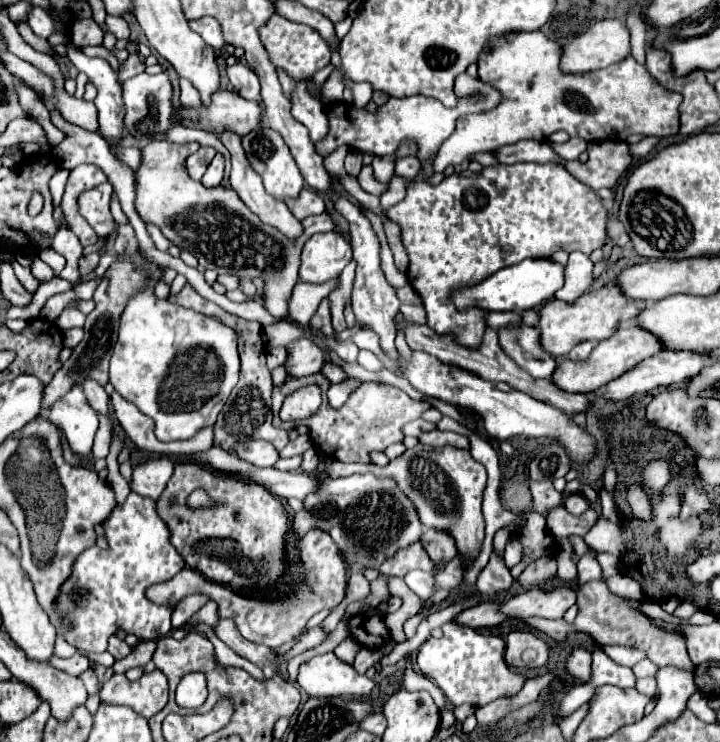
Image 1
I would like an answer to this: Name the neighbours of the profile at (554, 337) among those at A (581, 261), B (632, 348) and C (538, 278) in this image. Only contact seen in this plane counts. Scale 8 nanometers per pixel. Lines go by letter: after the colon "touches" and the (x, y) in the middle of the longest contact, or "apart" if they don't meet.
A: touches (573, 300)
B: touches (614, 330)
C: touches (546, 301)

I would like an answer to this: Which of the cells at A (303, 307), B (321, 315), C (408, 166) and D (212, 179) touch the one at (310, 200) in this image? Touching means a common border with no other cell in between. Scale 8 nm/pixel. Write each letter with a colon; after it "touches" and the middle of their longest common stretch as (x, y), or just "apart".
A: apart
B: apart
C: apart
D: apart

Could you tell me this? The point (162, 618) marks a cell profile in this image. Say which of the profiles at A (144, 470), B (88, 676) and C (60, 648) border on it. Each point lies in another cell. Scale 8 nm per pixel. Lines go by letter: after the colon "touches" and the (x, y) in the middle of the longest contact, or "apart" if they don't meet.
A: touches (144, 495)
B: apart
C: touches (70, 643)

